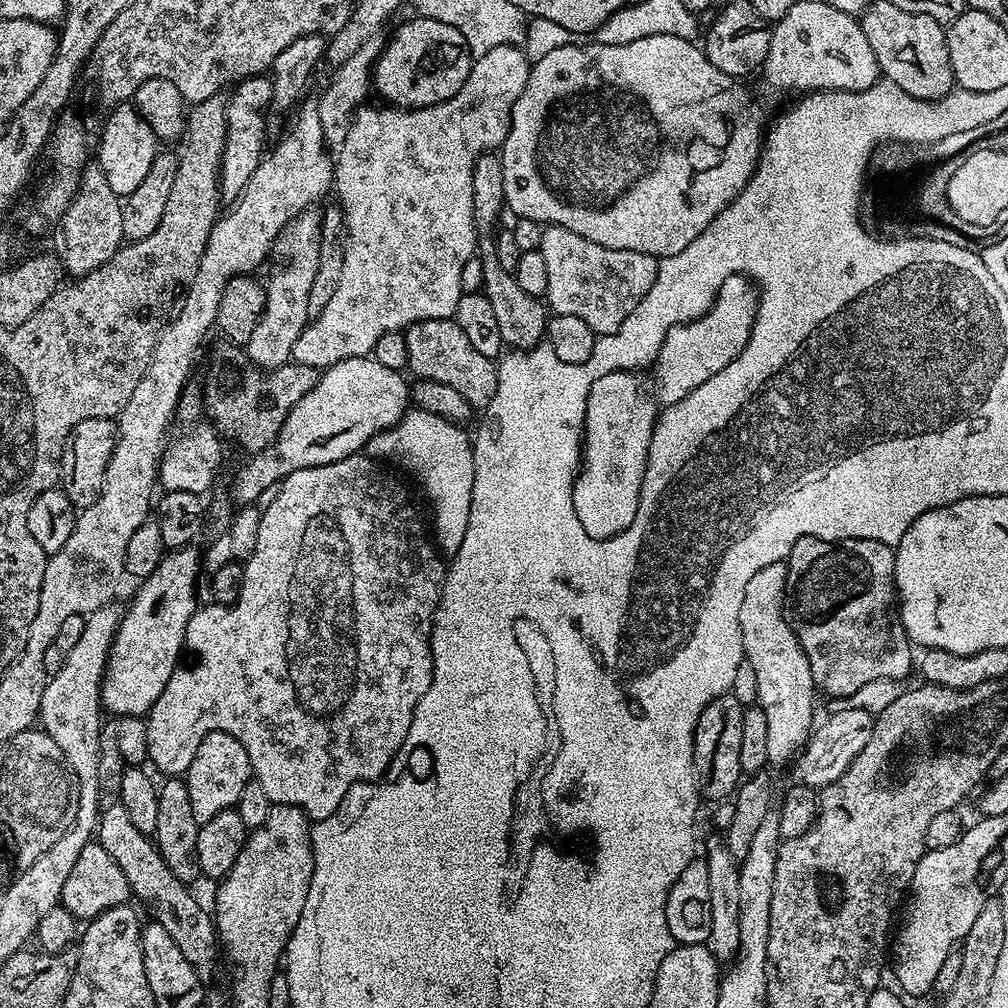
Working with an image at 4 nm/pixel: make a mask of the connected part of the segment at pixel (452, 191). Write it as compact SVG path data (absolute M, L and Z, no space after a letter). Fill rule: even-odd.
M515 44L495 46L489 53L477 55L473 59L470 74L466 78L466 82L462 82L462 90L458 90L458 94L454 94L454 98L450 98L446 102L438 102L434 106L426 106L425 108L397 108L395 106L368 108L369 106L361 106L357 109L352 118L352 124L349 126L349 133L346 134L345 141L338 147L340 157L337 155L334 160L334 196L336 192L337 198L340 199L338 207L344 213L346 233L342 279L338 282L338 290L334 290L334 298L330 298L326 310L322 310L320 316L308 323L298 338L298 342L294 342L292 360L295 363L323 370L339 360L369 355L374 342L378 342L378 338L382 338L382 334L409 328L411 324L419 320L447 320L455 317L456 307L462 295L462 266L466 266L466 262L471 256L477 255L473 207L475 160L484 153L491 153L493 150L499 149L500 145L504 143L506 134L512 125L514 102L518 102L522 90L526 90L529 71L530 61L524 55L523 47Z

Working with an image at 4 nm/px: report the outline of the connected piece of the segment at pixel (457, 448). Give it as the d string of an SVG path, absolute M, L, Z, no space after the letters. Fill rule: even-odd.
M412 406L394 427L376 432L366 445L367 455L377 461L385 465L397 464L400 468L409 468L412 471L413 478L420 483L420 488L432 507L430 528L434 533L434 543L448 558L455 556L458 545L466 538L466 526L470 522L470 502L474 490L474 454L472 440L464 430L453 420Z

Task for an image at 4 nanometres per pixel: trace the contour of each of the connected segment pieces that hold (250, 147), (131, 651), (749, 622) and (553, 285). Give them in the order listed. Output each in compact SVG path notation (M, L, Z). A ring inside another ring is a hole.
M267 75L247 76L231 89L226 110L226 142L220 159L220 199L234 202L241 190L250 182L254 170L258 170L266 155L264 148L264 111L272 102L272 81Z
M189 546L186 548L178 548L169 551L160 560L158 570L154 570L154 574L150 574L147 578L139 581L136 592L136 597L132 600L132 605L129 608L123 609L120 625L116 631L116 637L112 643L112 649L108 655L108 665L104 671L104 680L100 684L100 702L105 713L113 712L113 717L119 718L122 716L144 716L154 706L154 702L158 702L158 698L162 694L162 690L166 690L166 682L170 682L170 678L174 674L174 670L178 667L182 660L182 653L185 651L184 639L186 638L186 626L190 622L190 618L196 612L198 601L196 601L196 575L202 572L202 556L198 551L195 552L195 547Z
M783 560L762 566L754 578L746 582L746 594L742 594L742 610L738 614L744 658L754 666L758 681L758 707L762 714L766 714L766 727L770 729L766 750L772 762L782 759L787 752L796 754L803 749L814 728L812 711L818 699L816 683L810 674L810 662L792 633L788 617L784 615L787 573L788 566Z
M550 224L544 228L539 252L546 260L548 273L547 307L557 316L574 314L574 318L582 318L582 322L586 322L586 326L590 326L590 330L594 330L597 337L614 334L618 326L626 322L626 314L630 314L630 310L634 310L634 306L642 302L646 290L654 286L657 257L634 250L614 250L598 246L598 242L590 242L582 238L582 234L574 234L574 230L566 230L557 224Z

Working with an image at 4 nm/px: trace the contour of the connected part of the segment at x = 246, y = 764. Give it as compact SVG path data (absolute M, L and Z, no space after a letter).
M229 732L206 734L186 773L194 822L205 824L210 822L210 818L214 818L214 814L222 814L222 810L235 808L238 798L242 798L246 782L250 779L253 779L252 763L246 754L246 746L242 746L242 742L238 742L238 738L234 738Z

